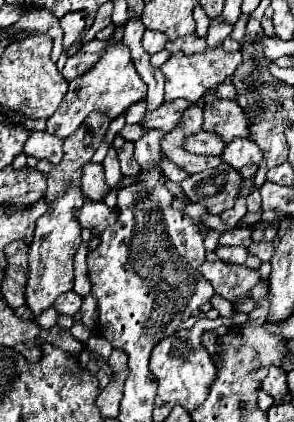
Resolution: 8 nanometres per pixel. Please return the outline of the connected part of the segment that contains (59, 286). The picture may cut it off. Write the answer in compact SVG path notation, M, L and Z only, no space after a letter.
M92 112L84 124L72 134L68 140L64 140L64 158L58 166L48 166L48 162L38 162L38 170L46 174L48 180L48 192L46 192L46 204L48 211L38 222L36 222L36 232L34 240L30 244L30 272L28 272L28 284L26 284L26 304L32 310L34 316L42 314L46 308L54 304L54 300L70 292L74 288L74 268L72 260L74 254L82 242L80 238L80 222L74 214L74 210L82 208L84 196L80 192L80 178L82 178L82 166L88 164L98 150L100 142L106 136L106 130L110 126L110 116L106 112Z

